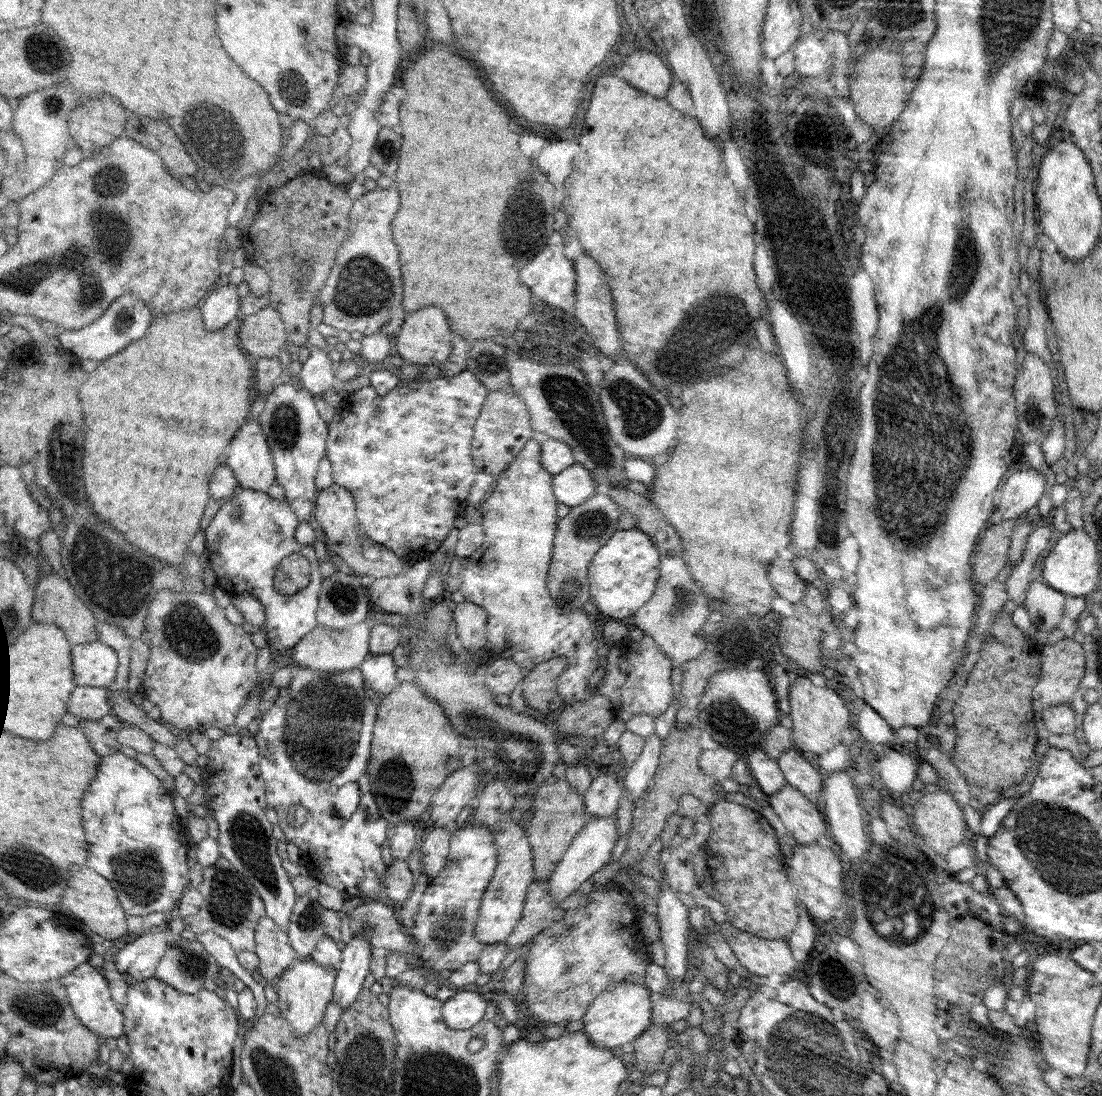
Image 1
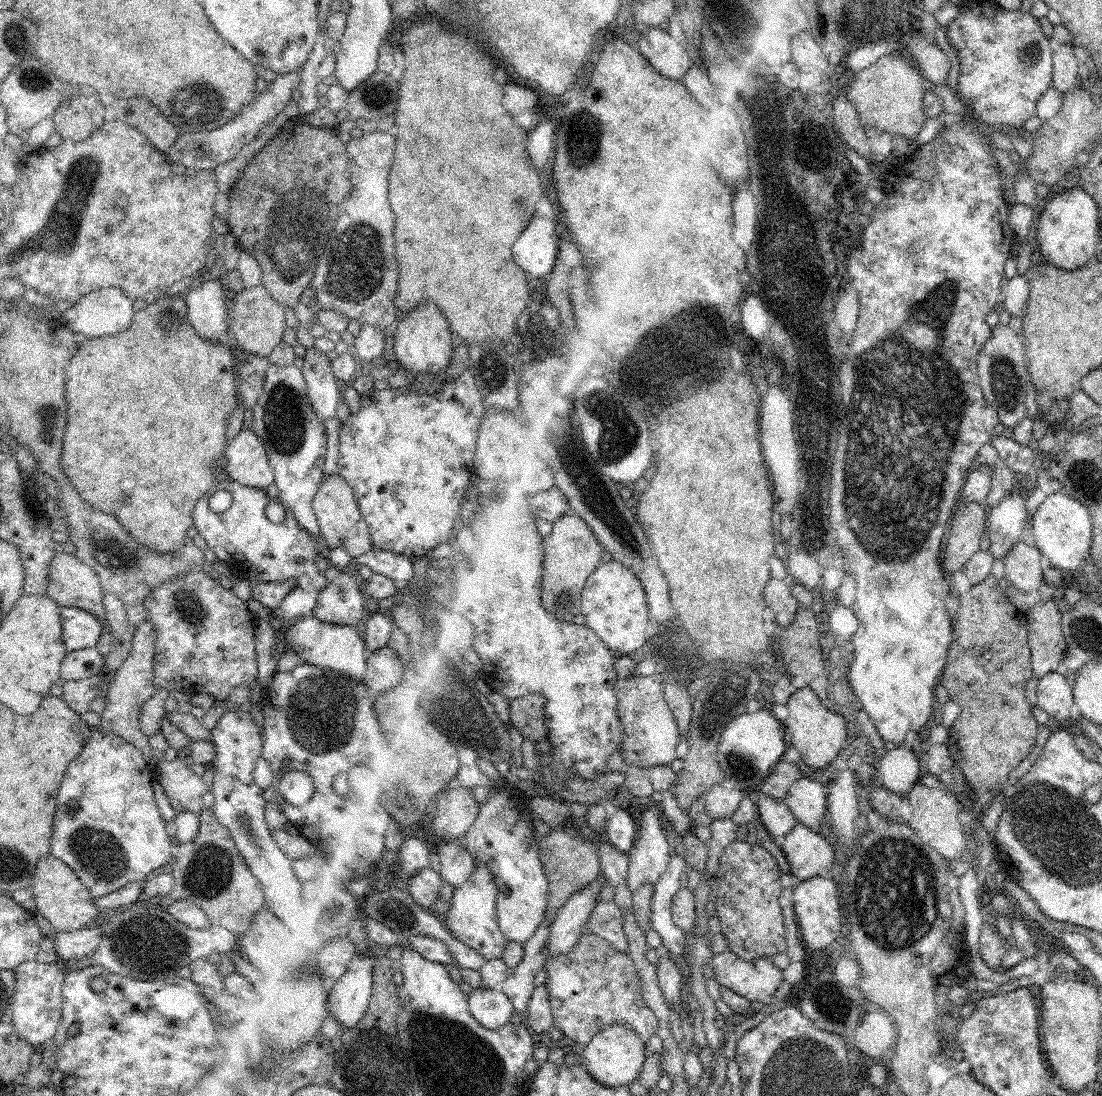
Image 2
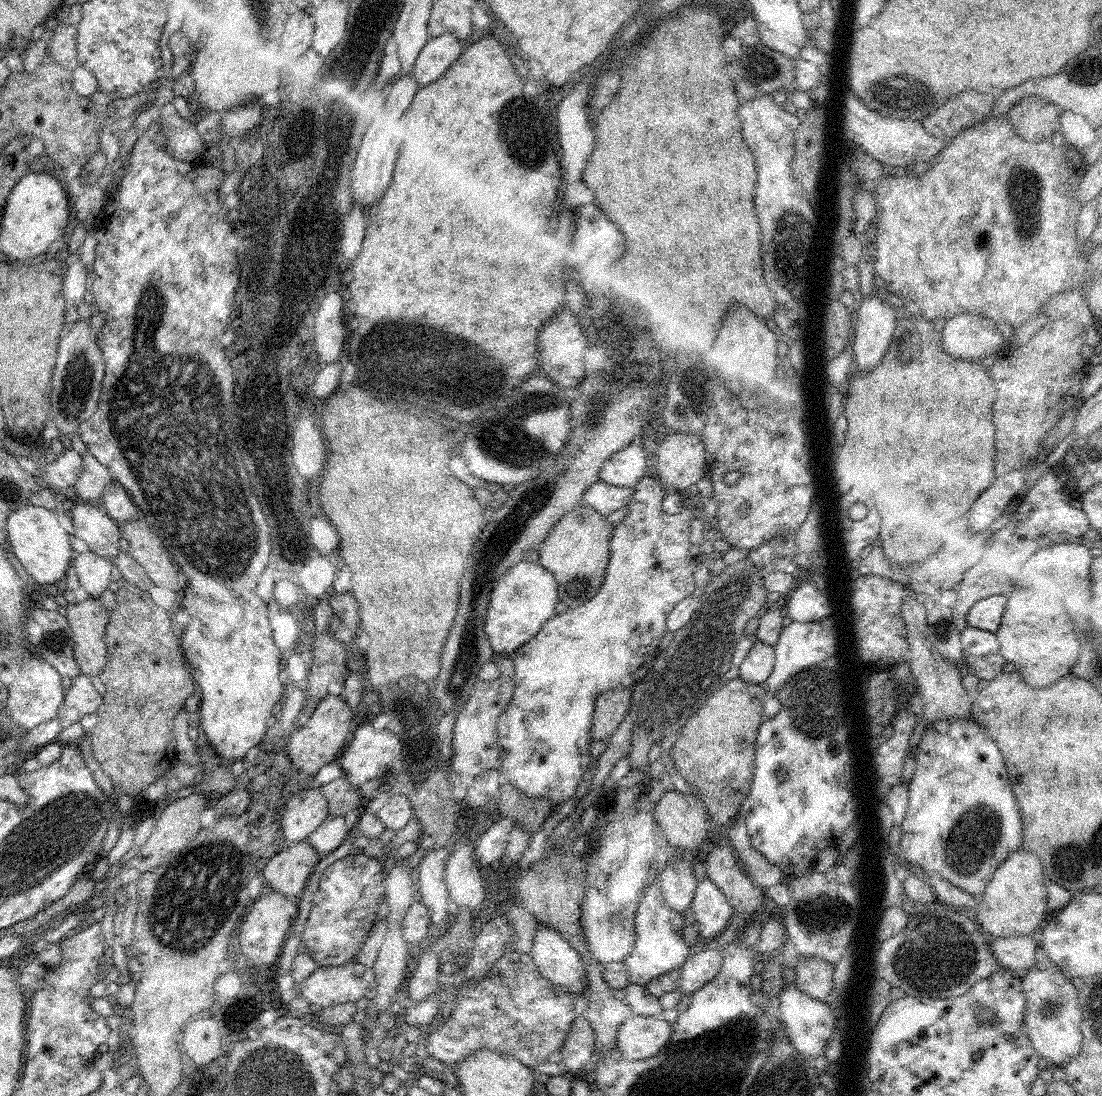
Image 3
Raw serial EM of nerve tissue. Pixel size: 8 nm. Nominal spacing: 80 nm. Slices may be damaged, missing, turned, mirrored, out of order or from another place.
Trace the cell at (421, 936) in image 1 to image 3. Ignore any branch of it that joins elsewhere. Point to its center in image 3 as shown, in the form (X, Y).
(659, 948)

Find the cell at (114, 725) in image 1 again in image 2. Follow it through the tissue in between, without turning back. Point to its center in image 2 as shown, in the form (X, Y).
(79, 695)

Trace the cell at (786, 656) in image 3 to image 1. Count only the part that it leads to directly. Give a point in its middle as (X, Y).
(343, 652)

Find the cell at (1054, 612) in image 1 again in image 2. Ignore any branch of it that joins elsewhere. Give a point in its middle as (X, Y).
(1023, 566)

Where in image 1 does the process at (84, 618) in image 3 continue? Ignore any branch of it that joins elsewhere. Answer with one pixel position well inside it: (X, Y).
(1062, 667)

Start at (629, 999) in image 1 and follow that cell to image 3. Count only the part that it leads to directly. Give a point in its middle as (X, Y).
(495, 1082)

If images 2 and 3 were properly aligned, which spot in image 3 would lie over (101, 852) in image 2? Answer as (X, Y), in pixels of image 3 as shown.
(970, 845)

